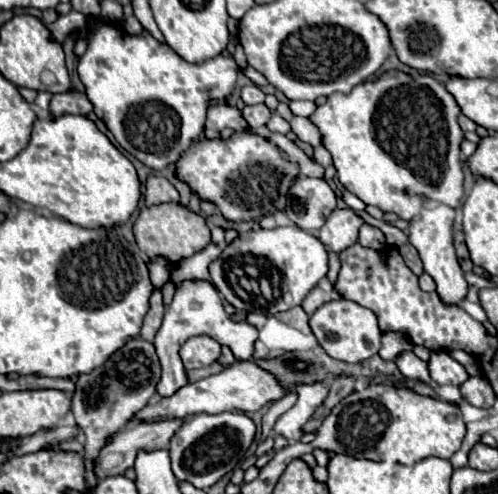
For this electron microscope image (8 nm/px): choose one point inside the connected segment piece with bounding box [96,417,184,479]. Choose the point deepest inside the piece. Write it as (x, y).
(114, 459)

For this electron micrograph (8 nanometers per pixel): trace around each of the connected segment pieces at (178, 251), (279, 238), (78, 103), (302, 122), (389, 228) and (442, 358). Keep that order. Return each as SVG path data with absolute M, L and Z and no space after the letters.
M164 203L164 205L142 207L142 211L134 223L134 237L136 237L140 251L146 255L146 263L154 261L158 257L166 259L168 263L180 263L208 247L210 229L200 215L188 211L186 207L182 207L178 203Z
M278 227L238 235L210 265L212 285L236 309L250 313L280 313L302 303L310 289L328 273L328 251L304 229Z
M70 89L66 93L56 93L52 95L50 101L50 113L52 115L64 115L64 113L72 113L72 115L88 115L92 111L92 103L86 97L86 93L80 93L78 89Z
M294 116L290 121L290 125L292 125L292 131L298 135L300 141L306 141L306 143L310 143L314 147L322 143L322 135L318 133L318 127L310 119Z
M365 211L357 213L366 221L367 224L377 227L383 232L388 245L395 245L399 247L409 242L407 234L403 230L392 225L391 223L383 219L375 219Z
M434 351L430 355L428 367L430 367L432 379L442 385L458 385L460 387L462 381L466 381L466 377L470 377L458 361L454 361L448 353L442 353L442 351Z

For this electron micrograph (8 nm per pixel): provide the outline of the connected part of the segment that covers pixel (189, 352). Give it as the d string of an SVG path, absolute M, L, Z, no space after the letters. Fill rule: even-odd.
M202 335L188 339L180 349L180 357L186 369L206 367L214 363L218 355L220 355L220 343L214 341L212 337L202 337Z

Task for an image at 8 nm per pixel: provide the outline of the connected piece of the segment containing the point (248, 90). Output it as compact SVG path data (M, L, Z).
M246 85L246 87L242 87L242 99L246 105L256 105L256 103L264 101L264 93L256 85Z

